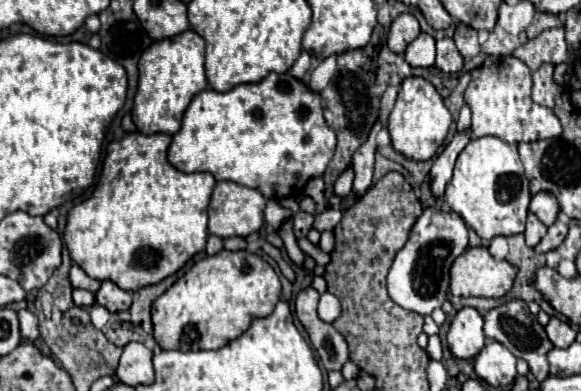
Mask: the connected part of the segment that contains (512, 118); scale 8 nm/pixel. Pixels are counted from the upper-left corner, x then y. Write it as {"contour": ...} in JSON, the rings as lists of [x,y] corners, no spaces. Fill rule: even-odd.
{"contour":[[[490,56],[468,84],[464,100],[472,108],[472,134],[498,136],[508,144],[536,142],[556,138],[562,132],[560,120],[550,108],[538,106],[530,98],[532,76],[530,68],[514,56]]]}

